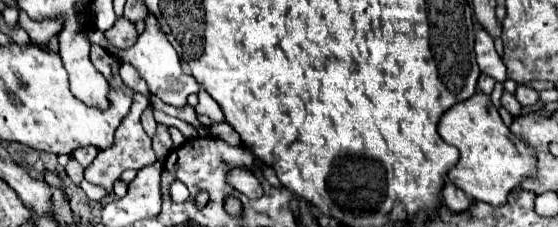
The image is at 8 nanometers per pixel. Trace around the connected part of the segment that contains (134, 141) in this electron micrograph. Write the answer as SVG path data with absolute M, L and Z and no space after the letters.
M140 92L134 94L134 100L132 100L132 108L130 112L124 116L124 120L120 122L120 126L116 128L116 136L114 136L114 144L106 150L100 150L98 156L94 158L94 162L84 170L84 178L94 184L94 186L100 186L108 192L108 196L114 196L114 184L116 180L120 178L120 174L128 168L142 168L142 166L148 166L148 164L154 164L156 156L152 152L152 146L150 146L150 136L144 132L142 124L140 124L140 114L142 114L142 106L144 102L148 102L148 98Z

